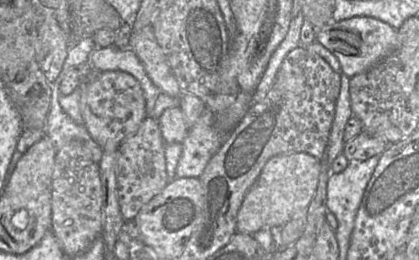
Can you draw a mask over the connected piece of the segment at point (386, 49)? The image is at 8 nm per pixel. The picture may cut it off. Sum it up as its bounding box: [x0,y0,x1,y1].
[315,16,400,78]

